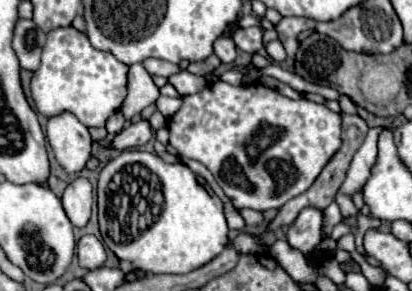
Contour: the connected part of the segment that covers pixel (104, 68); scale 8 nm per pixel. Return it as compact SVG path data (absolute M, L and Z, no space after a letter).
M60 26L46 34L40 68L32 74L30 92L36 112L52 118L60 112L74 114L88 128L102 128L126 98L128 66L112 52L96 50L88 36L74 26Z

